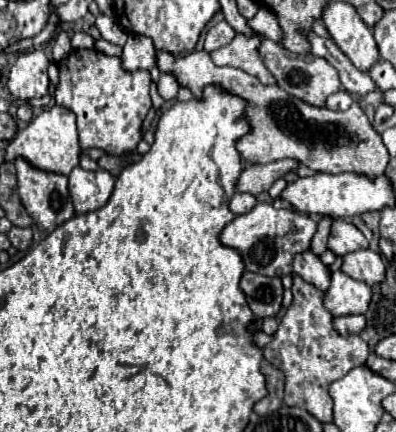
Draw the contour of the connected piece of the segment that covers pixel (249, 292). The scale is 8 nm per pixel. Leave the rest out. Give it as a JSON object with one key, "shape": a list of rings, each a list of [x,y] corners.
{"shape":[[[244,271],[240,279],[240,289],[256,317],[274,317],[282,303],[282,283],[278,277],[266,277],[258,273]]]}

